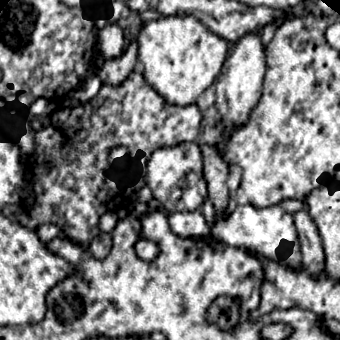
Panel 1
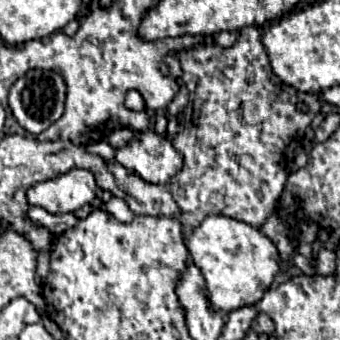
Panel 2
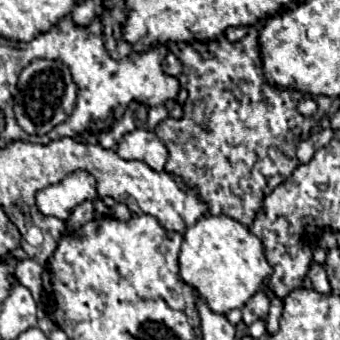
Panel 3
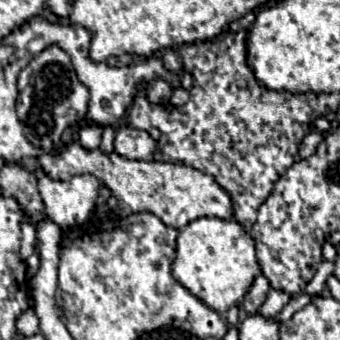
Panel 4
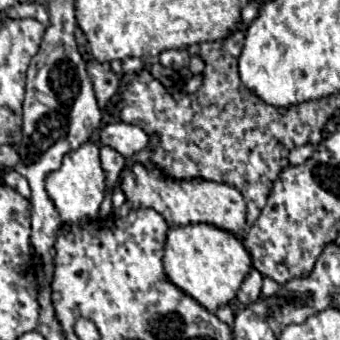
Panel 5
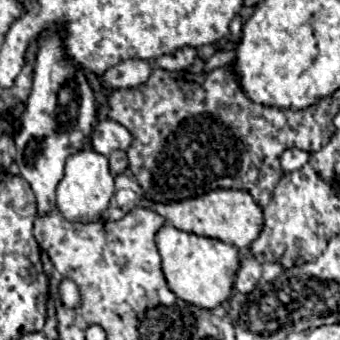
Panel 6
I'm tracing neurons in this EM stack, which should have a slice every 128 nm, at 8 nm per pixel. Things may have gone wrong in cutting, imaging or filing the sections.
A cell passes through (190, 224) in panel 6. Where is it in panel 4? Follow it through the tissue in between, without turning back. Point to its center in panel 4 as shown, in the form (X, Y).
(176, 193)

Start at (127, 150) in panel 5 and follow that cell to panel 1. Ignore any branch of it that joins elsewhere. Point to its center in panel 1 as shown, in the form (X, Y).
(171, 170)

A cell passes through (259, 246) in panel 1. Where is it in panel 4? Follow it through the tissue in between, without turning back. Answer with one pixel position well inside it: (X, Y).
(71, 204)

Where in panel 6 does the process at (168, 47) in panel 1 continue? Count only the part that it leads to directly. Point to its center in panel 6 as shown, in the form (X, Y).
(201, 270)

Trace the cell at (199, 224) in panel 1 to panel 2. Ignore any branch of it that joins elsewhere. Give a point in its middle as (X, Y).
(118, 139)

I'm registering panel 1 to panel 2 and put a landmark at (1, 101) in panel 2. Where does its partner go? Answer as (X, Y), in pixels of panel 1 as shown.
(249, 335)

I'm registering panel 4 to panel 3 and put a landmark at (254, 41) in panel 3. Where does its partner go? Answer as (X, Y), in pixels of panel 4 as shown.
(250, 39)

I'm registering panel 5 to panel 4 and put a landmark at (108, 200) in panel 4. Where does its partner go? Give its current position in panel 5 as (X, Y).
(107, 198)

